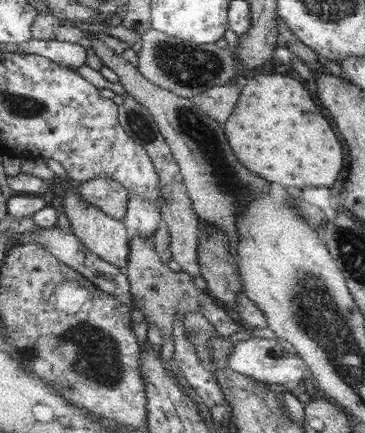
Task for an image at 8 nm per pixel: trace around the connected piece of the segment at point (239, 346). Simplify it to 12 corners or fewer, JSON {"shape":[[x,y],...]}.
{"shape":[[253,337],[228,362],[259,382],[287,384],[311,375],[286,340]]}

